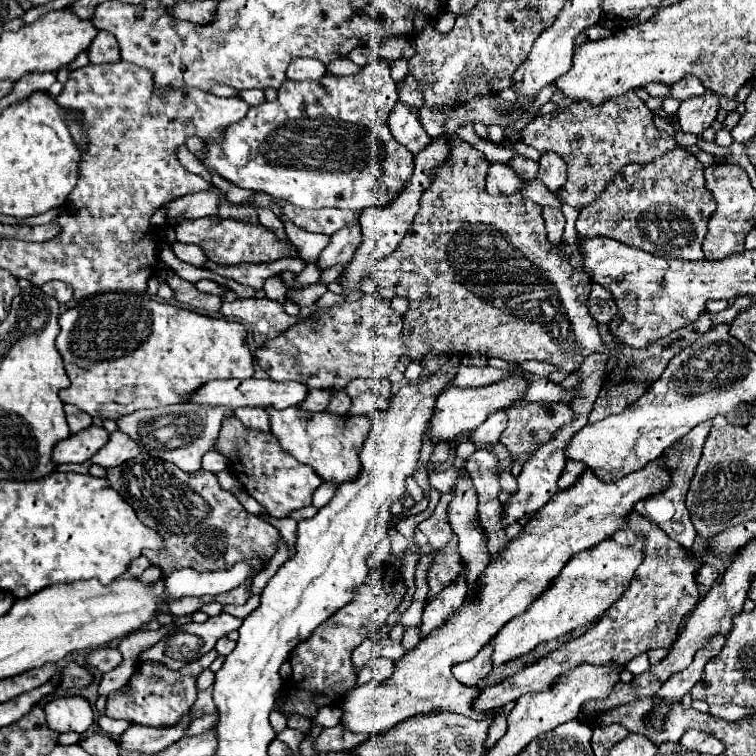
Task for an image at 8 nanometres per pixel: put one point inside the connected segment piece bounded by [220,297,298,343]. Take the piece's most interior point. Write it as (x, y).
(268, 318)

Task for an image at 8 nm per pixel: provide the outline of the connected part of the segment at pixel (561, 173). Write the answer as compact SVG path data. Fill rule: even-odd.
M544 153L540 157L540 171L538 179L546 185L548 191L558 193L566 183L566 165L556 153Z

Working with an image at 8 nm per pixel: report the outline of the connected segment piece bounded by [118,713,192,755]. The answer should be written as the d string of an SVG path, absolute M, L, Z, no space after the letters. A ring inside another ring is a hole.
M190 713L182 717L182 721L174 727L144 727L144 725L132 725L130 729L126 729L120 737L118 737L118 745L128 751L128 753L140 753L140 755L152 755L158 753L162 749L166 749L168 745L176 743L184 731L188 729L192 717Z

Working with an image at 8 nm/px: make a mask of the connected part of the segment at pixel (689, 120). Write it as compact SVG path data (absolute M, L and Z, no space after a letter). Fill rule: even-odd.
M706 89L706 93L700 97L684 99L676 115L684 133L702 135L702 131L708 129L712 121L716 119L718 109L720 109L720 103L718 103L716 93Z

